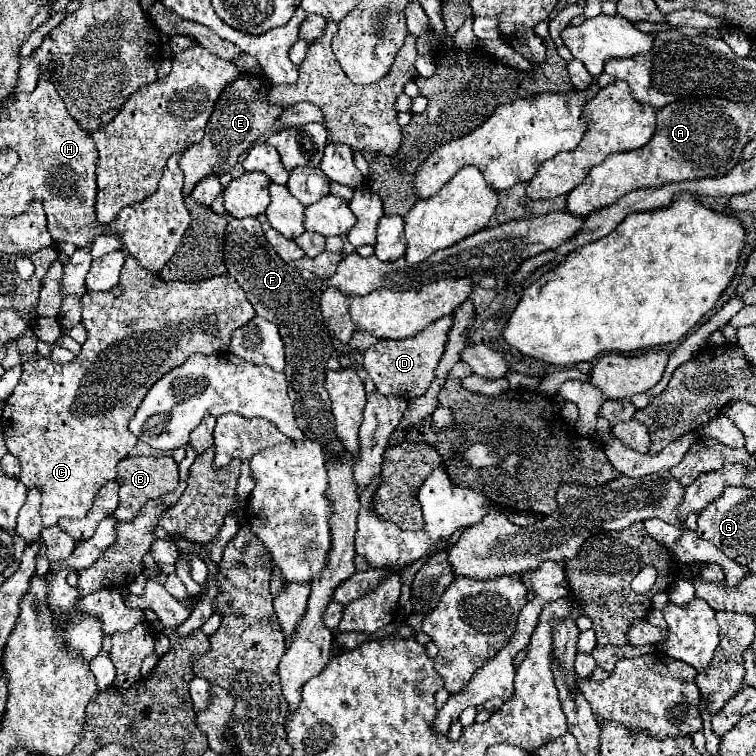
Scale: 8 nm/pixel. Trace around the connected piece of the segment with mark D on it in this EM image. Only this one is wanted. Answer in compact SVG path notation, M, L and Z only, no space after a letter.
M444 316L436 320L432 326L426 326L416 338L406 340L382 340L376 346L370 346L364 352L364 368L370 374L376 390L384 396L398 396L408 400L414 400L422 394L426 394L428 386L432 384L434 368L444 352L448 330L452 326L452 316Z

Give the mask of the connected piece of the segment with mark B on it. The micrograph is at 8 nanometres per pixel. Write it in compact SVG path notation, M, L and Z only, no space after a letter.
M170 454L158 458L124 458L118 464L118 478L120 484L120 506L114 512L114 518L120 522L132 522L136 514L142 510L144 502L160 498L166 492L172 492L178 486L178 464L172 460Z

